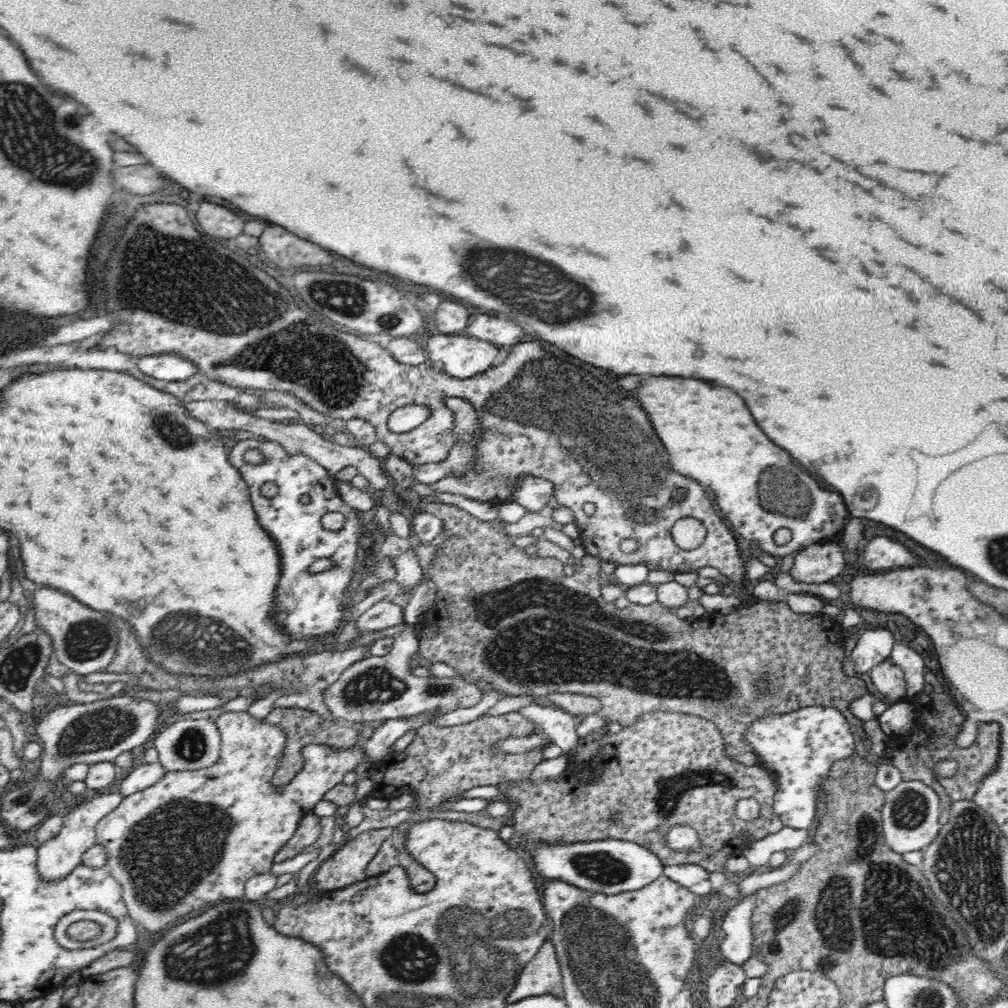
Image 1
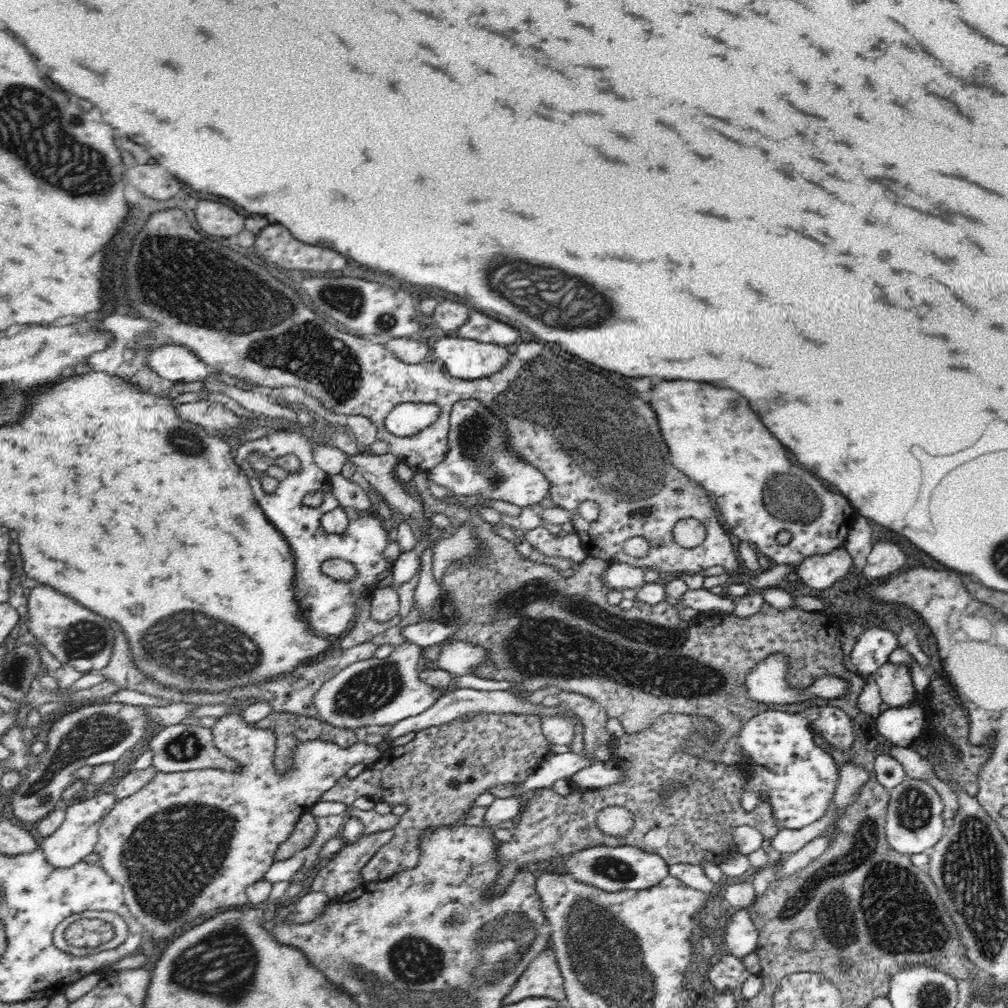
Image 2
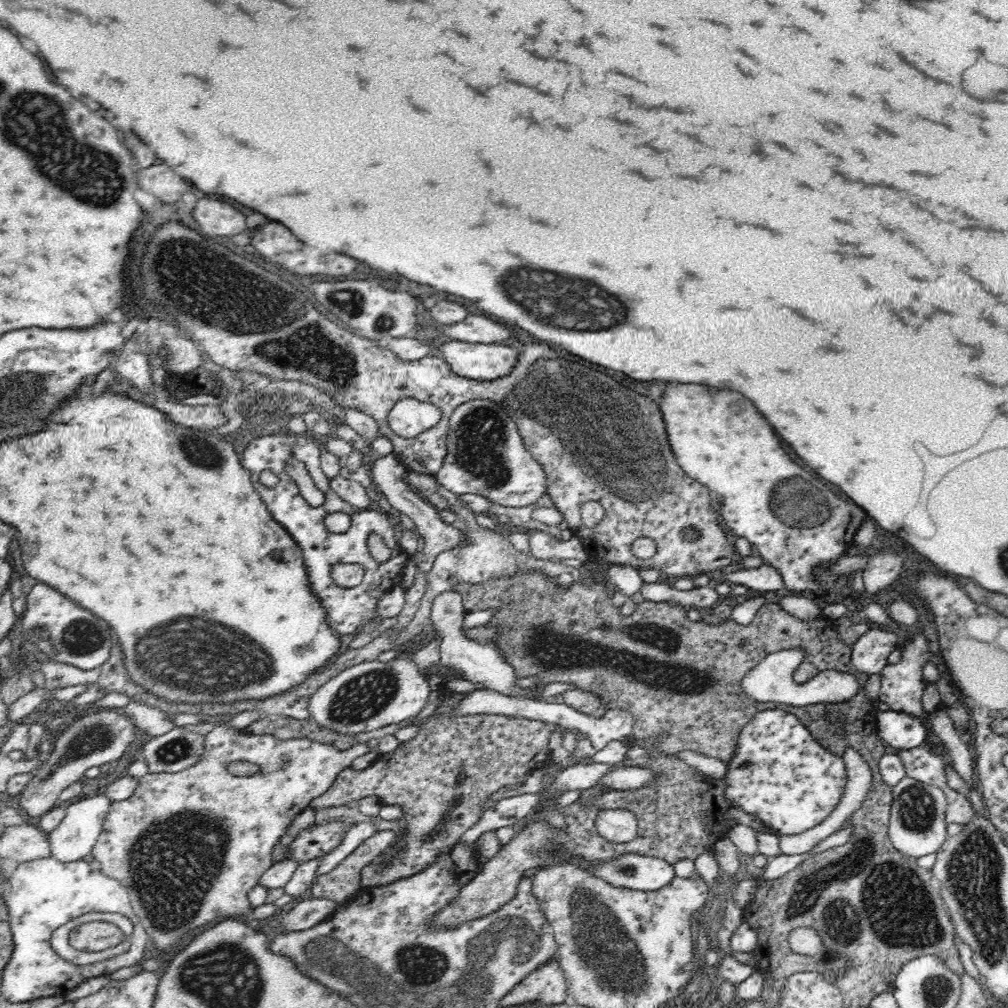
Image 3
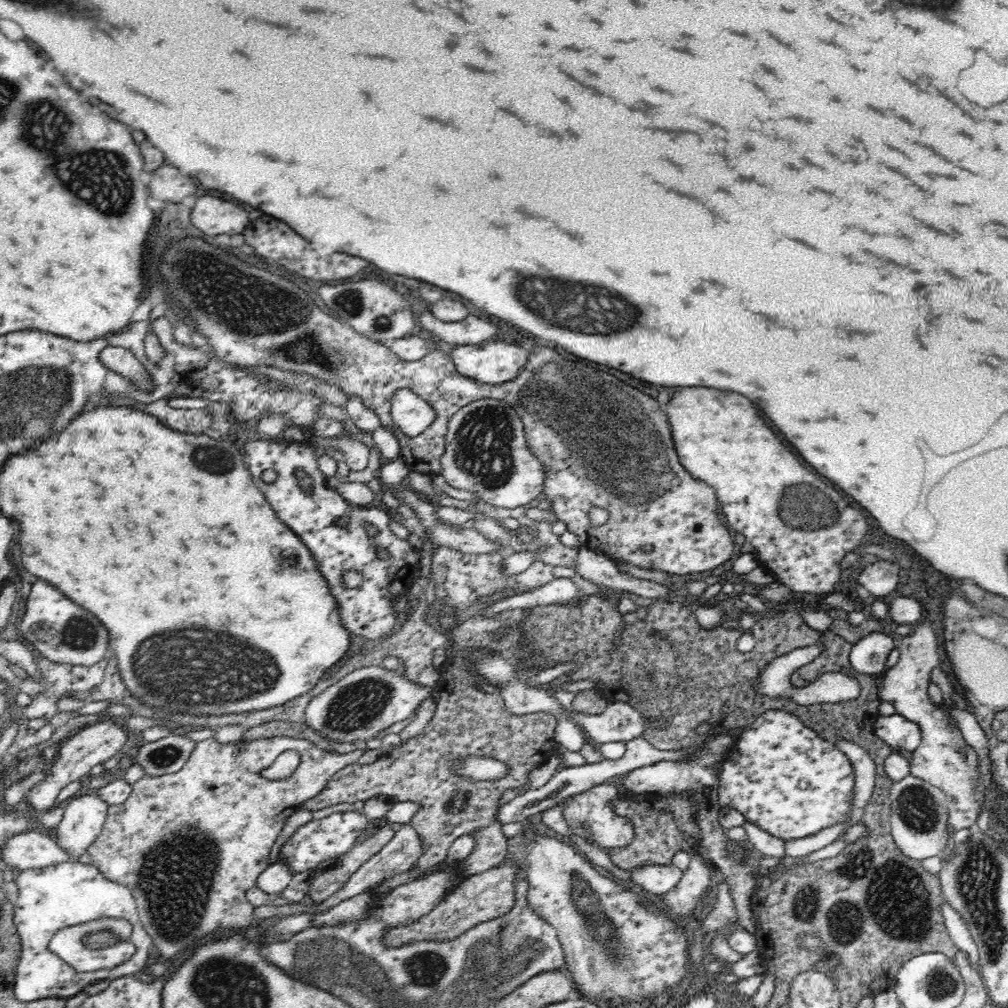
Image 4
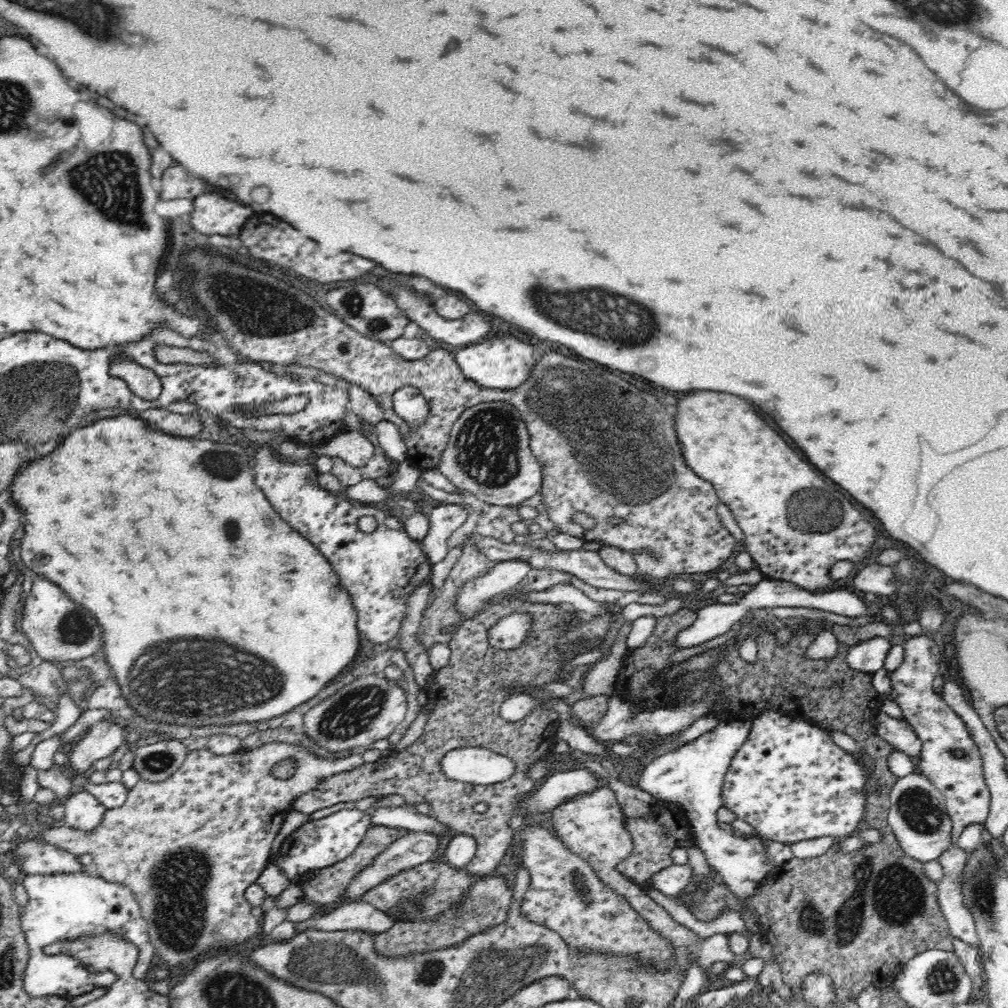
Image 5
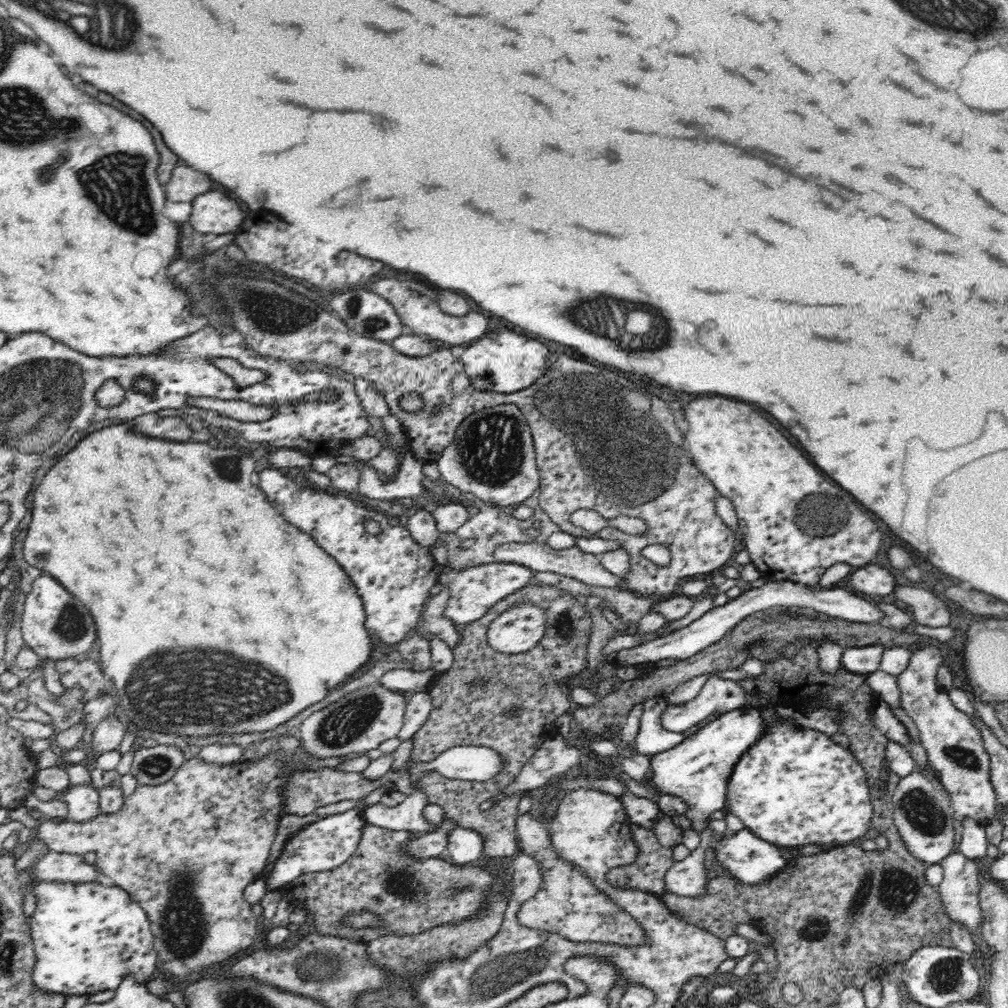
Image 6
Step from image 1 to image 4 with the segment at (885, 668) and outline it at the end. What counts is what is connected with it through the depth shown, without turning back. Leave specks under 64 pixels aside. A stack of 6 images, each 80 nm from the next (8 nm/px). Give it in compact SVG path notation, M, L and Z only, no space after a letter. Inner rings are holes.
M924 622L910 633L910 640L900 646L898 663L892 668L887 668L882 673L878 696L884 702L890 702L896 713L918 724L922 730L921 743L912 750L908 756L910 775L925 780L932 786L941 788L948 801L948 824L951 829L970 828L976 825L976 818L980 812L980 804L987 804L984 798L984 786L978 780L978 755L970 745L965 752L960 753L958 748L964 744L957 726L949 724L942 713L942 706L933 704L928 697L928 684L930 684L930 670L940 663L937 654L936 634L930 629L930 624Z

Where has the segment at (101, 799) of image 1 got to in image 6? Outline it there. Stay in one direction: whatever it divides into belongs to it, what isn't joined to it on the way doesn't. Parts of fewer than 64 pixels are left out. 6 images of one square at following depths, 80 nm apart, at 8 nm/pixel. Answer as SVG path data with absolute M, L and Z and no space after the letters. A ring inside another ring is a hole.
M90 785L70 786L62 800L68 809L67 820L81 823L101 814L98 792Z

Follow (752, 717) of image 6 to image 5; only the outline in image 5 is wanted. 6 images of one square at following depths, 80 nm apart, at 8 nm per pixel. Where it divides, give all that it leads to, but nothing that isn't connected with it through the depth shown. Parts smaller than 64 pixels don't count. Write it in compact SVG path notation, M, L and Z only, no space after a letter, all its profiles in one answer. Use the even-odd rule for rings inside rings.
M737 718L728 722L721 720L710 732L652 760L644 766L637 781L638 789L657 800L674 802L683 810L691 826L694 844L698 845L711 868L722 876L729 888L731 900L744 921L743 932L749 936L760 933L762 923L759 915L746 902L764 888L777 866L766 858L767 851L758 837L745 838L727 832L718 822L716 811L723 806L724 774L734 752L748 738L750 724Z

